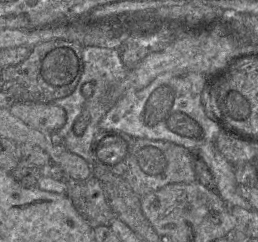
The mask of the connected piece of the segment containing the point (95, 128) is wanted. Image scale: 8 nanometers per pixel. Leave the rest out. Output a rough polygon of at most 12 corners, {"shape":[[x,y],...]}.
{"shape":[[83,46],[73,93],[50,103],[66,112],[56,131],[93,166],[109,90],[128,68],[116,46]]}

